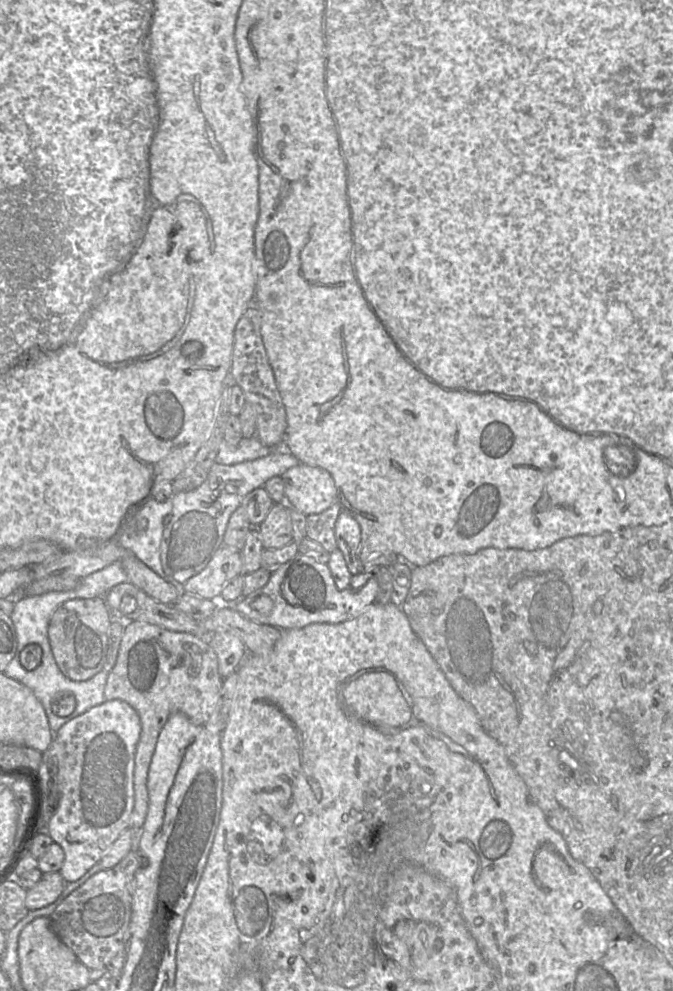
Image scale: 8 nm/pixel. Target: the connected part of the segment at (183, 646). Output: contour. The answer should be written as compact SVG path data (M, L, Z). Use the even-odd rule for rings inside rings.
M126 621L115 665L108 674L104 696L106 700L122 700L138 714L141 734L135 754L134 808L129 826L141 829L145 823L149 796L147 789L148 771L161 729L174 713L184 714L194 725L205 725L212 714L222 686L216 653L208 637L164 629L143 621Z

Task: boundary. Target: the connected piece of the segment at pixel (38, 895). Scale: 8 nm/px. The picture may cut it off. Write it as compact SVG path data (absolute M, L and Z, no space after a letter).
M60 872L43 874L40 881L27 890L26 907L28 910L37 910L50 905L57 900L66 885Z

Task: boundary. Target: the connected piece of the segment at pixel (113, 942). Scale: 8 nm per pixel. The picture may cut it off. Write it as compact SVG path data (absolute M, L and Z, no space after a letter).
M131 850L115 867L102 870L71 892L49 916L50 927L90 970L107 968L126 942L133 905L133 883L140 855Z

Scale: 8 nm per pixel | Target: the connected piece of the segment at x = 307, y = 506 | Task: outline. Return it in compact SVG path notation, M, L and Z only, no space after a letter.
M299 463L281 477L285 503L306 516L321 513L338 502L334 479L325 469Z

